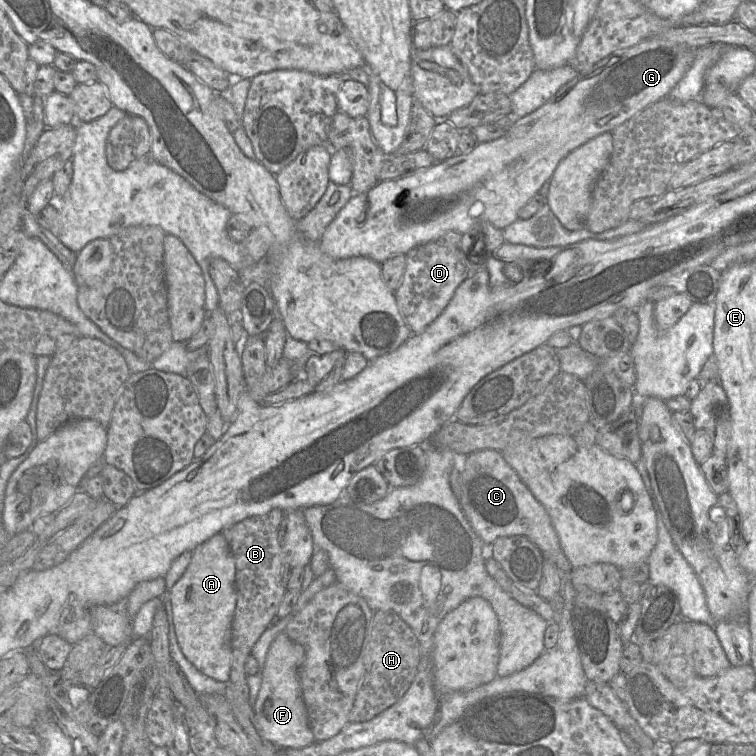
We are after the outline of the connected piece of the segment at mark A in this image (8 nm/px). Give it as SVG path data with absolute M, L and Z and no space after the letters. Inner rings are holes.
M218 533L193 550L183 576L168 591L181 652L200 672L220 682L230 680L231 630L237 601L235 572L229 545Z

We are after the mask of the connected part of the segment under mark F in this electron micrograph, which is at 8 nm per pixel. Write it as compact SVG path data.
M285 632L280 633L274 639L267 654L260 691L252 708L257 723L257 729L262 738L274 744L278 749L303 748L315 742L299 681L299 669L304 659L304 647L292 641Z

